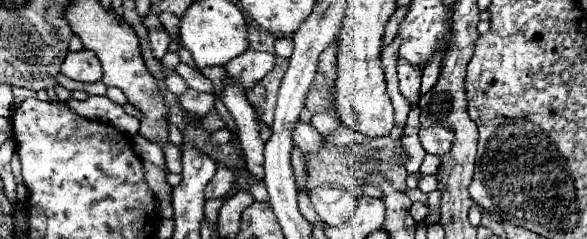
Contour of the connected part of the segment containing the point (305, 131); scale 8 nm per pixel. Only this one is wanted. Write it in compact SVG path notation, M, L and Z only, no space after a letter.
M298 120L296 128L292 128L292 142L302 150L302 152L316 152L324 146L320 142L320 132L316 132L310 124Z

